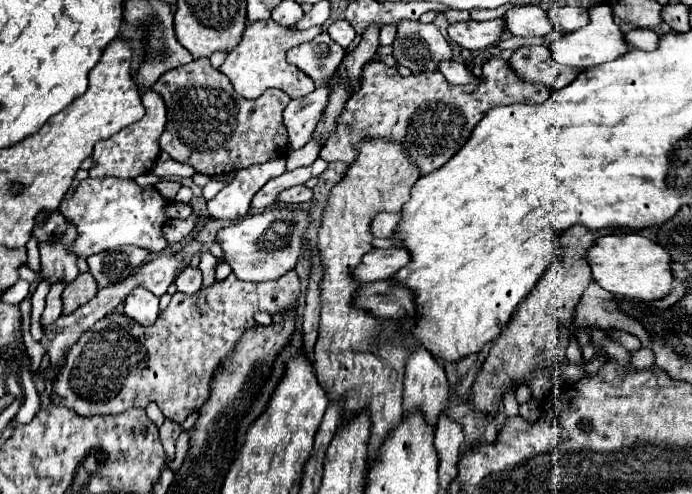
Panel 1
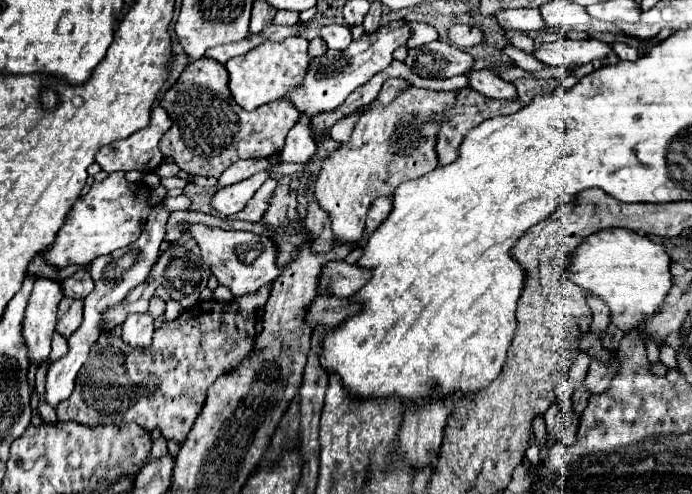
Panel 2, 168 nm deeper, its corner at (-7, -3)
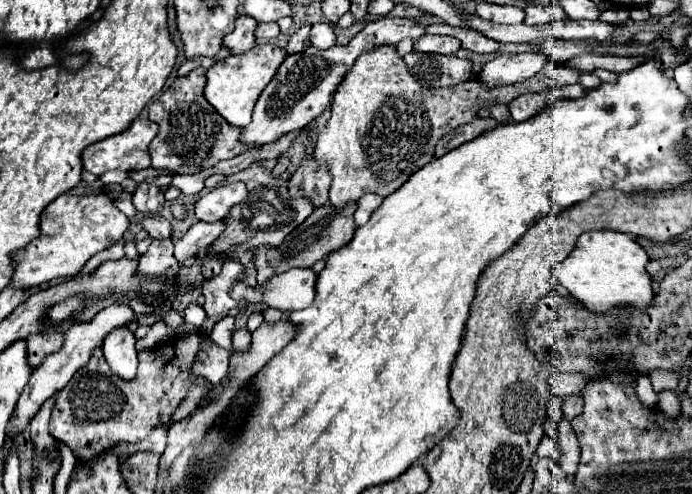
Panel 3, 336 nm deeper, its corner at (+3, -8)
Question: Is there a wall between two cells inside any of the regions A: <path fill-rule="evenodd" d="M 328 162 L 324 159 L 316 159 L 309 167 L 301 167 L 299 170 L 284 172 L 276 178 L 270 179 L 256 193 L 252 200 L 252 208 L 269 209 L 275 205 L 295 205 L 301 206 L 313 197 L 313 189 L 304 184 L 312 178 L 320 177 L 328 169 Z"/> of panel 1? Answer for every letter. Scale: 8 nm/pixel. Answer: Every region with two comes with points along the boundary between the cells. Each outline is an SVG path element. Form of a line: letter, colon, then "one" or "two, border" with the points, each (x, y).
A: two, border (303, 185), (296, 184), (286, 188), (277, 197), (276, 201), (278, 204)

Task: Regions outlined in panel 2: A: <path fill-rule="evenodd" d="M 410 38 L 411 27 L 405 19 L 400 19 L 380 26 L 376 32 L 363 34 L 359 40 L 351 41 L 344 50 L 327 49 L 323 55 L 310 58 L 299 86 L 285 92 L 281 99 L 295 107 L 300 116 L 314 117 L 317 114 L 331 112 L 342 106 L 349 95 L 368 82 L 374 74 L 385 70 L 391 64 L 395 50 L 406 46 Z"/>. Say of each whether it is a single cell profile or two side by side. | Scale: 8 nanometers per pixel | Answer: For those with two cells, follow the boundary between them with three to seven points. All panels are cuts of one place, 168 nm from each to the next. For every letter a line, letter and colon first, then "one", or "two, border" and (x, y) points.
A: one

